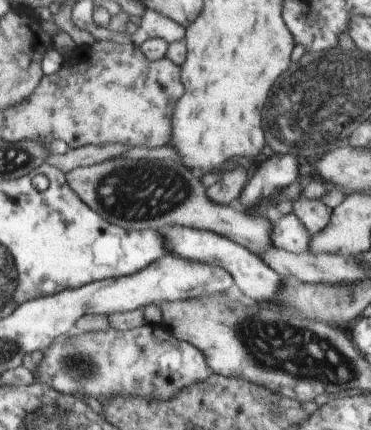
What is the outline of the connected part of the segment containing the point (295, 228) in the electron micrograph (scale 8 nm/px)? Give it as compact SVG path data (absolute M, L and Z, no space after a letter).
M293 211L282 214L270 223L272 223L274 246L297 254L309 251L311 235Z

